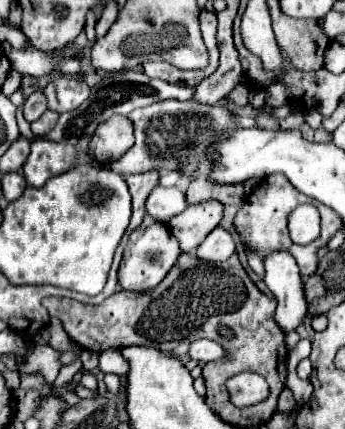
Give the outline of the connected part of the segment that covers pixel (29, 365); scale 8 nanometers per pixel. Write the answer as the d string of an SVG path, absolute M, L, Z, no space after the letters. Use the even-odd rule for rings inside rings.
M49 344L31 346L26 353L19 372L30 374L38 371L45 382L51 384L57 376L58 369L61 368L60 354Z

